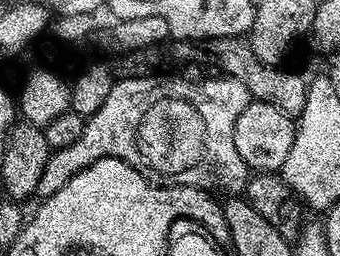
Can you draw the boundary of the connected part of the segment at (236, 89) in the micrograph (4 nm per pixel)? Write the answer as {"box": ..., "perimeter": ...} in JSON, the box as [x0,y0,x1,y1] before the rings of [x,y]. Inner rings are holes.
{"box":[178,74,252,196],"perimeter":[[[227,74],[221,75],[221,77],[205,81],[203,92],[198,101],[198,108],[203,121],[206,121],[207,135],[210,137],[209,153],[205,154],[202,165],[199,165],[195,170],[191,170],[189,174],[178,178],[178,180],[179,186],[190,186],[207,192],[218,190],[228,192],[230,196],[236,196],[245,191],[250,179],[250,169],[244,164],[240,152],[236,149],[235,126],[241,112],[244,112],[244,108],[252,99],[246,88],[245,79]]]}

